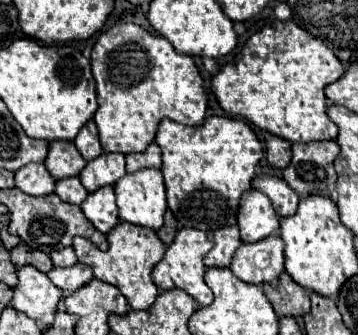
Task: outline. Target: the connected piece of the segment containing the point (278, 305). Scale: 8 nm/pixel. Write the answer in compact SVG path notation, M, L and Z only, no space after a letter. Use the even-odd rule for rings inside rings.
M282 273L278 279L278 287L262 285L264 295L272 303L278 317L300 317L310 311L310 295L306 289L296 285L288 273Z

